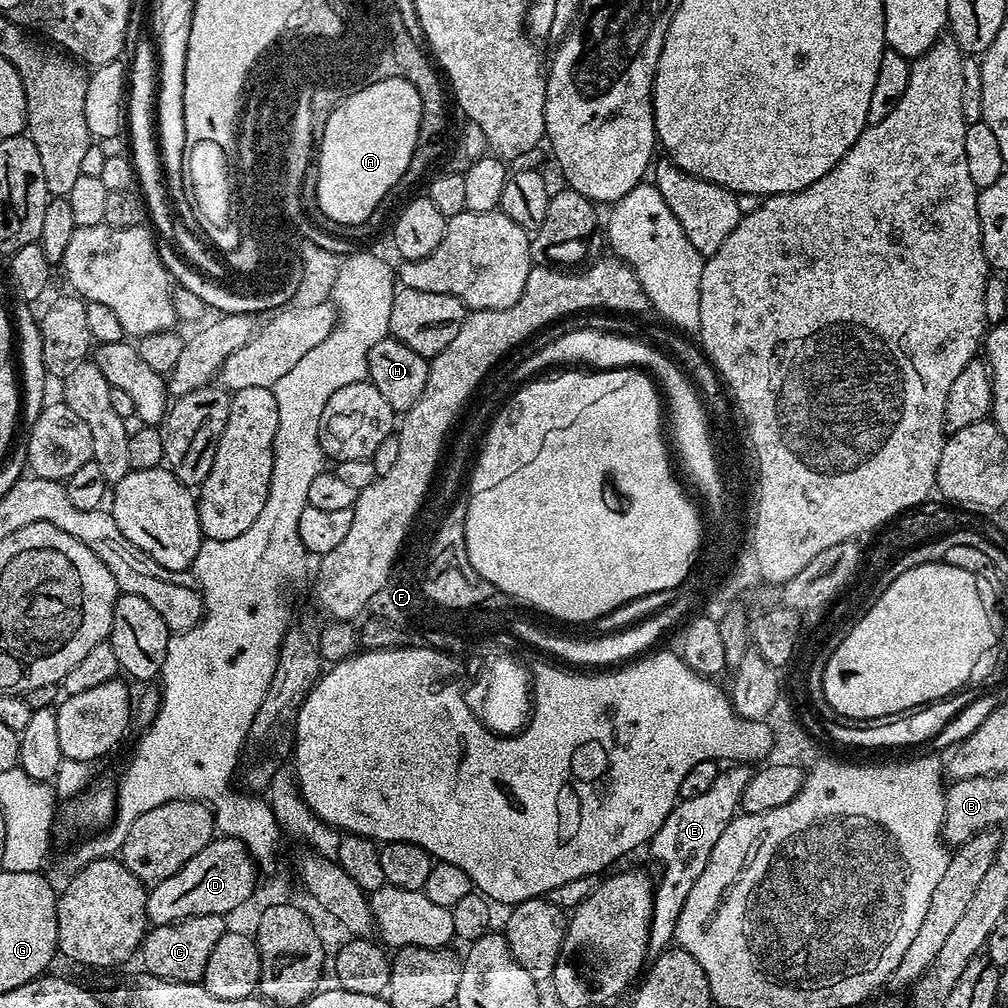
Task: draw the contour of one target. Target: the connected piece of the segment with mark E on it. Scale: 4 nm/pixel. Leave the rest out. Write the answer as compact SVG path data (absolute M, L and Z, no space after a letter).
M744 762L725 768L728 768L725 772L724 769L717 771L713 784L703 794L677 802L650 841L652 856L660 867L660 880L658 876L654 884L649 953L659 954L675 941L678 914L682 914L682 906L686 906L686 897L690 895L694 882L698 882L702 870L706 870L706 862L710 862L710 854L714 854L718 838L722 838L726 826L730 826L732 819L738 815L742 790L746 790L746 782L750 782L753 769Z

